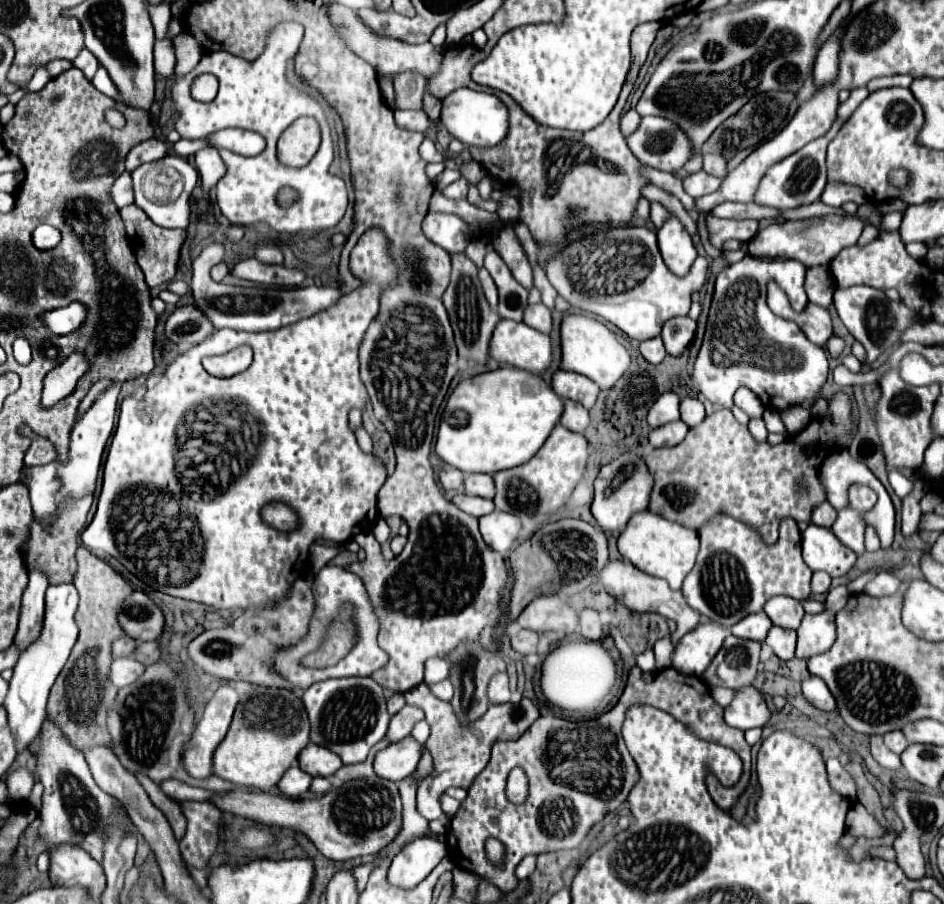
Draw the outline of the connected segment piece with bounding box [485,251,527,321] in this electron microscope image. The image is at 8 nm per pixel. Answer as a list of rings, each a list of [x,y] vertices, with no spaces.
[[[495,251],[485,257],[485,269],[491,273],[499,289],[499,315],[503,319],[523,321],[523,311],[527,307],[527,289],[513,279],[509,267]]]

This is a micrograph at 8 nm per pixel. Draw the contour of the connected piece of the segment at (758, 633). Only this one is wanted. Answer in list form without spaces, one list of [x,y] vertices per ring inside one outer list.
[[[759,611],[759,613],[751,613],[747,617],[743,617],[739,623],[735,623],[731,627],[731,633],[735,637],[741,639],[755,639],[755,641],[763,641],[767,637],[767,631],[773,627],[771,619]]]

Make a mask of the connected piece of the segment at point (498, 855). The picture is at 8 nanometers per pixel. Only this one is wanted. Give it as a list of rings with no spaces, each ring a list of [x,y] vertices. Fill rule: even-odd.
[[[489,839],[487,841],[487,857],[494,864],[503,859],[503,845],[497,839]]]

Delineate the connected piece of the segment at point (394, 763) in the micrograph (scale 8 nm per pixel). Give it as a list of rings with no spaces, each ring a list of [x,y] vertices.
[[[409,735],[377,753],[375,773],[391,781],[401,781],[415,773],[421,755],[423,755],[423,745]]]

